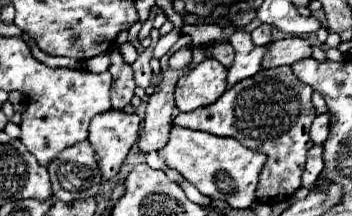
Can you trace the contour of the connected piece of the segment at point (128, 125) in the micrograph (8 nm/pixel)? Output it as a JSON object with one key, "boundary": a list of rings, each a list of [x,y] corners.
{"boundary":[[[118,109],[104,111],[90,121],[88,141],[96,151],[104,179],[112,179],[120,171],[130,147],[138,141],[138,129],[140,117]]]}

